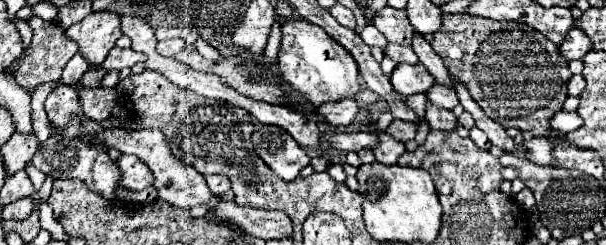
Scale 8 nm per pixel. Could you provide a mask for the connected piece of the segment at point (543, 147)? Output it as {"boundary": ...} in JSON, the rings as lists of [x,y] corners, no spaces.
{"boundary":[[[532,138],[528,142],[524,142],[524,148],[528,148],[528,162],[532,164],[540,164],[540,166],[548,166],[552,164],[552,148],[556,146],[556,142],[550,142],[546,138]]]}

